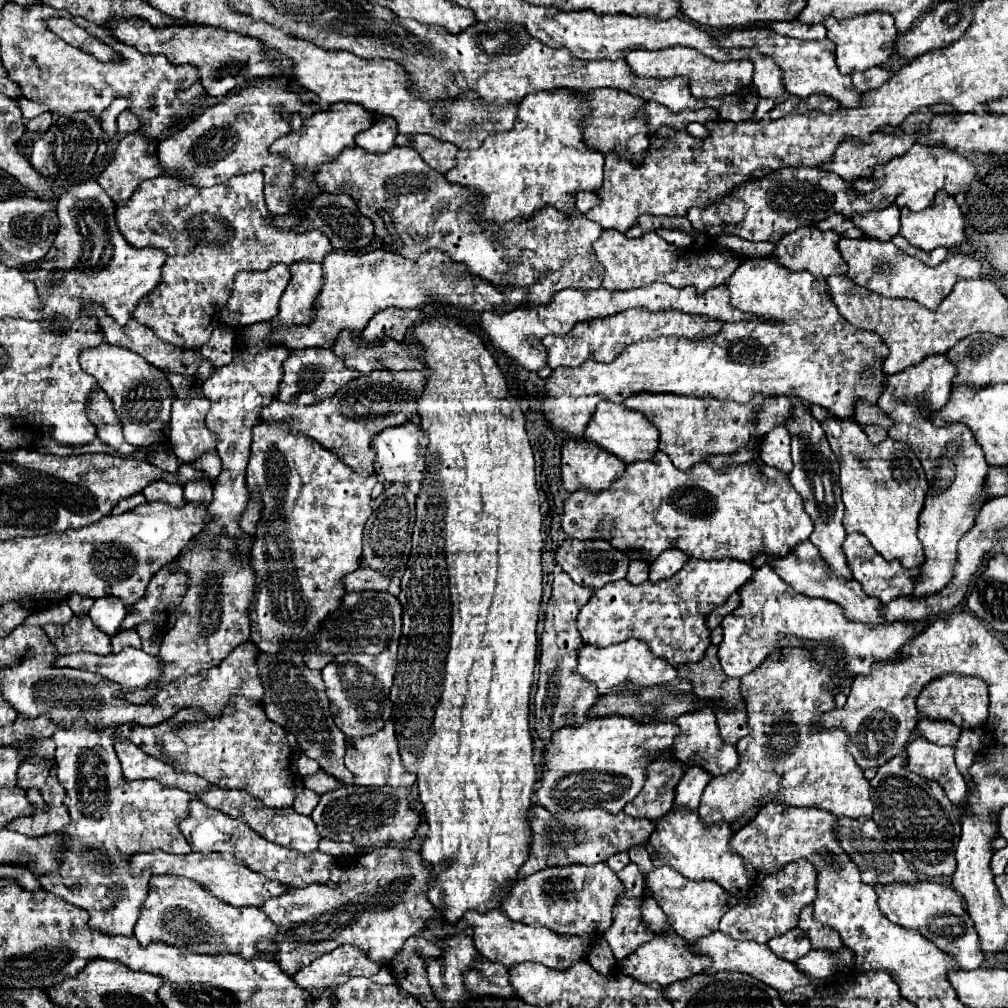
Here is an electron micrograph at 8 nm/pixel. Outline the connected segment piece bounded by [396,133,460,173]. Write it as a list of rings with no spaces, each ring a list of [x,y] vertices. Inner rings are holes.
[[[428,134],[396,135],[396,145],[412,147],[420,153],[420,157],[438,173],[446,173],[456,167],[456,153],[460,151],[456,145],[448,141],[440,141]]]

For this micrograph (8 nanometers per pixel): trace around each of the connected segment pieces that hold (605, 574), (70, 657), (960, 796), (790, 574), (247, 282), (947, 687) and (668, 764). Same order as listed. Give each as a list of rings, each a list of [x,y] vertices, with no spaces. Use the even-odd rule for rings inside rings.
[[[566,539],[556,549],[554,559],[562,567],[562,571],[570,575],[574,583],[588,585],[594,589],[600,589],[606,583],[624,579],[628,573],[628,563],[630,563],[630,559],[624,553],[620,553],[618,549],[612,549],[610,545],[600,545],[598,541],[578,541],[578,539]]]
[[[126,647],[118,655],[94,655],[84,651],[58,655],[56,665],[100,673],[104,679],[116,681],[122,689],[144,687],[162,671],[162,663],[158,661],[158,657],[134,647]]]
[[[922,737],[914,739],[914,773],[936,781],[946,797],[954,805],[964,803],[966,781],[954,763],[954,747],[940,747],[924,741]]]
[[[804,541],[800,545],[796,545],[796,549],[788,551],[786,557],[772,557],[772,555],[766,555],[766,553],[758,553],[754,559],[752,559],[752,567],[758,569],[760,565],[770,565],[772,569],[776,569],[776,573],[792,587],[796,589],[796,593],[804,593],[808,597],[824,597],[828,601],[834,601],[842,607],[844,615],[852,621],[862,621],[862,623],[872,623],[872,625],[882,625],[886,623],[884,619],[884,605],[880,603],[880,599],[876,601],[874,597],[868,597],[860,583],[858,581],[840,581],[840,579],[834,579],[832,577],[832,571],[828,571],[828,565],[824,565],[824,561],[820,561],[820,553],[818,549],[810,543],[810,541]]]
[[[274,265],[268,271],[242,271],[236,275],[234,291],[228,303],[222,309],[220,321],[226,327],[246,327],[262,321],[270,321],[278,315],[278,301],[290,281],[290,267],[288,265]]]
[[[948,673],[938,677],[936,681],[930,681],[922,689],[922,693],[916,699],[916,707],[932,719],[946,719],[962,729],[978,729],[984,727],[988,719],[988,685],[978,677]]]
[[[654,761],[648,767],[644,789],[624,807],[624,811],[644,819],[658,819],[662,813],[668,813],[674,805],[674,789],[682,775],[684,763],[680,761]]]

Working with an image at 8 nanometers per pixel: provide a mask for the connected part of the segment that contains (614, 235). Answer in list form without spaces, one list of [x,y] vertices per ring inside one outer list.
[[[604,231],[594,243],[594,251],[604,267],[601,286],[612,292],[639,288],[654,281],[664,281],[672,287],[692,285],[698,293],[704,293],[710,287],[726,285],[726,279],[734,273],[734,269],[740,267],[740,259],[732,253],[722,253],[716,249],[694,253],[692,249],[670,245],[656,233],[646,233],[638,239],[628,239],[618,231]]]

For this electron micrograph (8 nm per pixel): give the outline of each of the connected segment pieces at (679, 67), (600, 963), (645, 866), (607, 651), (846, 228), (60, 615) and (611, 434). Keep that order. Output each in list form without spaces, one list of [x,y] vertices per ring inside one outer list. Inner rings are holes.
[[[670,47],[670,49],[658,49],[658,51],[632,51],[626,57],[628,65],[632,67],[632,71],[640,77],[656,77],[656,79],[664,79],[664,77],[688,77],[690,79],[690,89],[694,97],[722,97],[722,95],[732,95],[738,93],[740,89],[748,87],[748,83],[752,83],[752,61],[742,59],[742,61],[714,61],[710,57],[706,57],[704,53],[690,49],[690,47]]]
[[[600,939],[598,945],[590,951],[588,963],[590,963],[598,973],[602,973],[602,975],[612,973],[612,969],[616,967],[616,959],[614,959],[614,955],[612,955],[610,945],[608,945],[604,939]]]
[[[634,849],[632,853],[628,853],[630,855],[630,861],[634,863],[634,865],[638,865],[638,869],[640,869],[640,873],[646,877],[652,869],[654,869],[654,865],[652,865],[652,861],[650,861],[650,855],[648,855],[648,851],[646,849]]]
[[[628,639],[610,647],[594,647],[594,645],[584,645],[578,649],[578,667],[576,673],[584,677],[586,681],[592,681],[598,689],[600,695],[610,693],[614,687],[624,685],[624,679],[638,679],[638,685],[666,685],[676,679],[674,669],[664,661],[658,659],[650,653],[648,645],[636,639]]]
[[[832,215],[830,219],[818,223],[818,227],[822,231],[828,231],[828,229],[834,229],[838,235],[842,237],[862,237],[862,231],[852,223],[852,219],[844,217],[844,215]]]
[[[60,601],[50,609],[44,609],[44,611],[38,611],[34,615],[30,615],[24,623],[28,623],[28,625],[48,625],[48,623],[64,625],[64,623],[68,623],[72,619],[72,615],[74,613],[72,613],[70,605],[66,601]]]
[[[608,401],[598,405],[592,421],[586,427],[584,439],[592,439],[596,445],[600,445],[608,453],[616,455],[624,463],[632,463],[636,459],[648,461],[658,451],[658,429],[640,411],[632,411],[624,405],[616,405],[616,403],[608,403]]]

